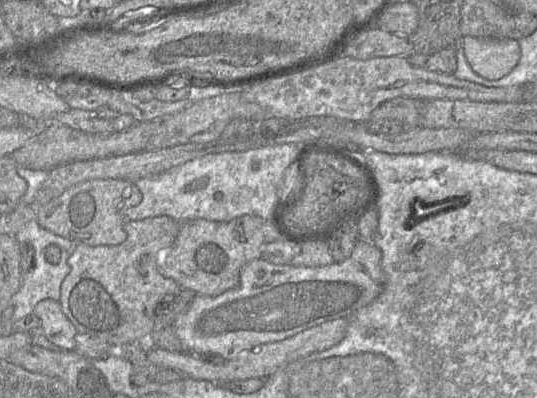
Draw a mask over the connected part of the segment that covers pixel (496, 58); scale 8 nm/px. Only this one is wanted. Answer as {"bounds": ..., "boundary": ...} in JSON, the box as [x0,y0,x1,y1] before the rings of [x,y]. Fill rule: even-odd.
{"bounds":[462,37,521,80],"boundary":[[[462,37],[462,47],[472,70],[487,80],[499,80],[518,64],[521,49],[518,40]]]}

